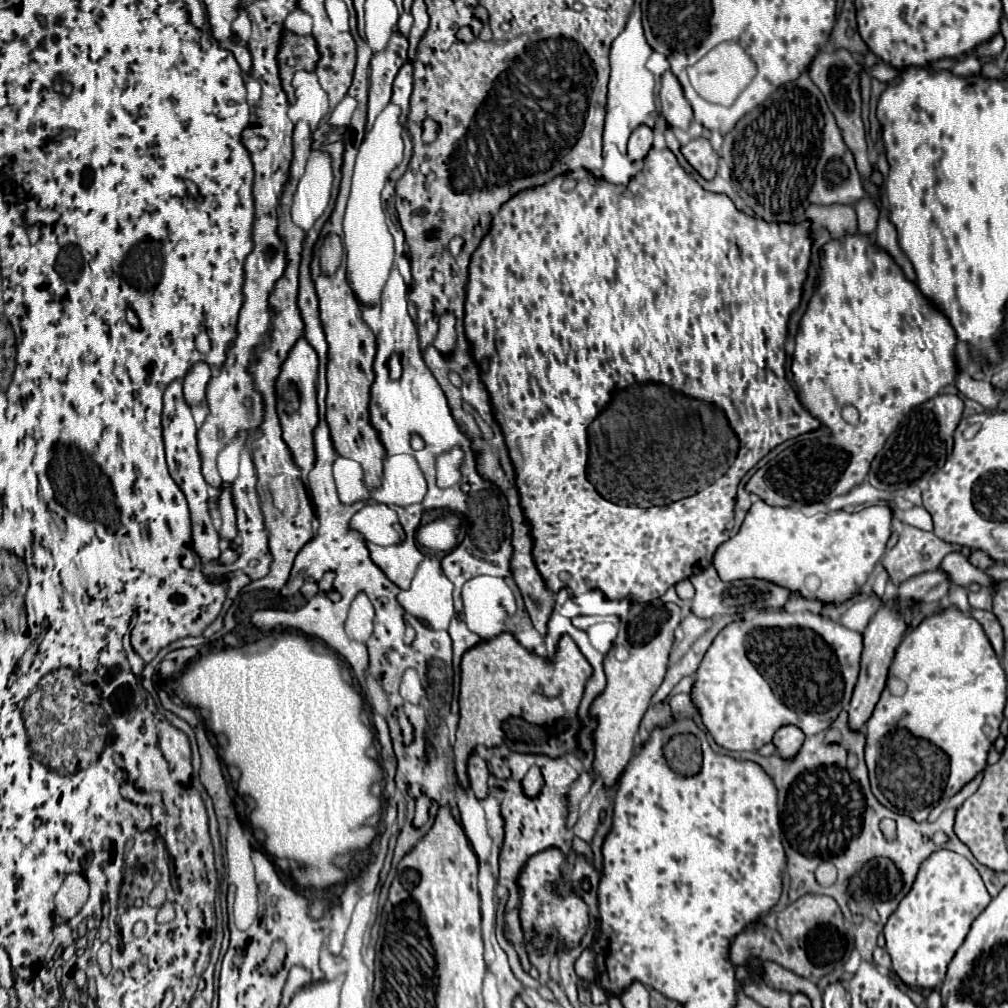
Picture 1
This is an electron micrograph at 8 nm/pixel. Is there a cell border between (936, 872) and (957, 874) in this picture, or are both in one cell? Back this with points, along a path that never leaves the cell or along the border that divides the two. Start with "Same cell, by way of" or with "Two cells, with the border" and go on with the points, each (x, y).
Same cell, by way of (948, 881)

